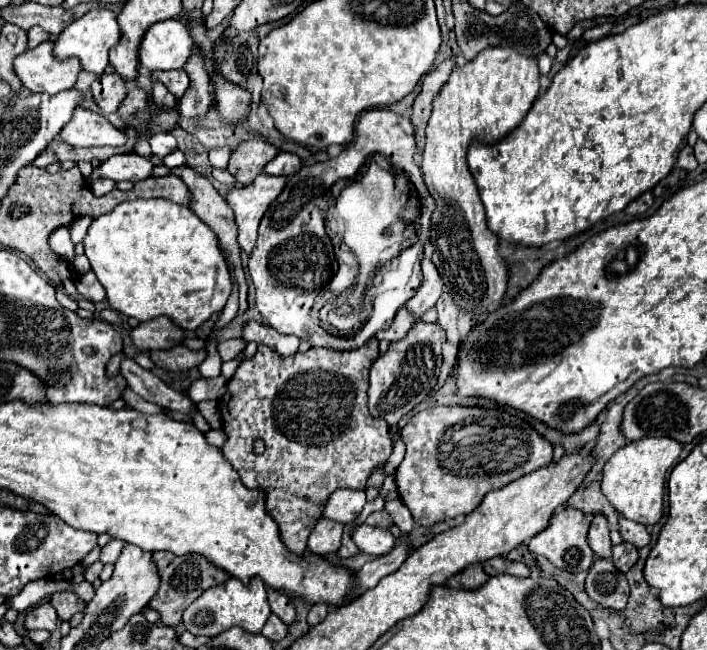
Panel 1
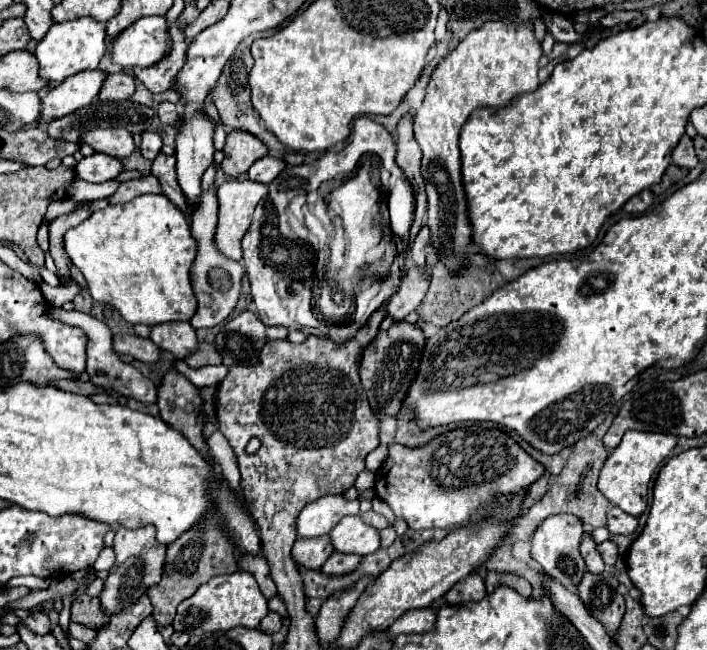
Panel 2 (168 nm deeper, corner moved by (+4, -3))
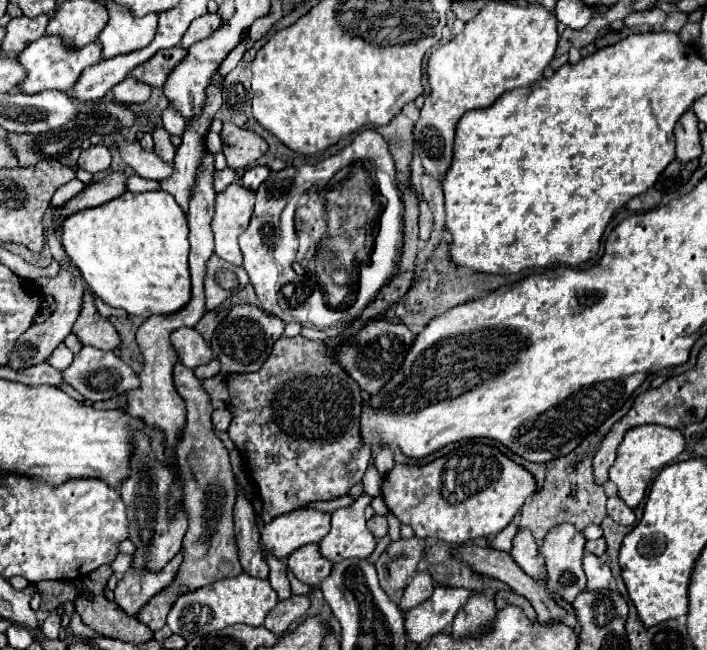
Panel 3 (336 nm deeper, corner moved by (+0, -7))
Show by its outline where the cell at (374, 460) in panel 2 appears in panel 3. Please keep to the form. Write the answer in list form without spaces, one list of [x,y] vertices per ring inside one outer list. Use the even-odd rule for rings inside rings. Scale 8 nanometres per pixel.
[[[371,464],[363,476],[363,494],[371,494],[371,496],[379,496],[381,494],[381,476],[377,472],[377,468]]]

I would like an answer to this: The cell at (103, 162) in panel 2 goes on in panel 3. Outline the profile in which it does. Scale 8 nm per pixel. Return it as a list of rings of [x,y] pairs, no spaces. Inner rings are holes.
[[[101,142],[101,144],[91,144],[89,148],[81,150],[81,156],[79,156],[79,168],[91,172],[91,174],[97,174],[97,172],[103,172],[109,168],[111,164],[111,154],[109,154],[109,148]]]

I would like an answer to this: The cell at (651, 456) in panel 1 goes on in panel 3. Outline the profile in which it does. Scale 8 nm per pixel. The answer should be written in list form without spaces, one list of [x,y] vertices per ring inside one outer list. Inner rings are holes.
[[[661,424],[635,426],[635,428],[627,430],[627,434],[625,434],[625,438],[617,450],[615,464],[609,470],[609,480],[617,484],[617,490],[619,490],[619,496],[623,498],[623,502],[627,506],[635,508],[643,500],[645,490],[655,480],[655,476],[667,464],[671,464],[683,450],[685,450],[685,438],[683,438],[681,430],[667,428]]]

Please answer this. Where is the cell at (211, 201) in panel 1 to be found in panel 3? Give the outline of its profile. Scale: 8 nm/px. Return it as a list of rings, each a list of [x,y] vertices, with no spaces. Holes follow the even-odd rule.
[[[155,128],[153,130],[153,140],[155,140],[155,154],[159,154],[159,158],[163,158],[165,162],[173,162],[175,148],[169,140],[169,132],[165,132],[163,128]]]

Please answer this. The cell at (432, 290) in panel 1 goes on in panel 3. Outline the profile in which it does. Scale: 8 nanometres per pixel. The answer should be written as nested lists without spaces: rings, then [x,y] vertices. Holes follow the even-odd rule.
[[[419,196],[419,238],[421,238],[421,240],[429,240],[431,228],[433,228],[431,210],[429,210],[427,202],[423,200],[423,196]]]

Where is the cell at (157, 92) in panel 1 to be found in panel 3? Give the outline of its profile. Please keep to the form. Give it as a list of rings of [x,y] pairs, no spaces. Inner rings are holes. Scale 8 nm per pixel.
[[[169,106],[167,110],[163,110],[161,118],[163,118],[163,126],[165,126],[165,130],[169,134],[177,134],[177,136],[183,134],[183,130],[185,130],[185,118],[181,116],[181,112],[177,108]]]

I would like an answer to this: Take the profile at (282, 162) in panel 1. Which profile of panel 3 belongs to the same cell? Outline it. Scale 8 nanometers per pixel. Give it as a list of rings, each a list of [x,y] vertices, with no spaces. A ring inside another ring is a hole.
[[[253,166],[249,170],[245,170],[245,174],[241,176],[241,184],[249,190],[257,190],[257,186],[269,176],[269,168],[267,166]]]

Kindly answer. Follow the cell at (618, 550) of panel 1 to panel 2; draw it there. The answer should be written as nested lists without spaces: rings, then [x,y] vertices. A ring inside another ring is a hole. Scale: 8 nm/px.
[[[603,542],[603,544],[597,544],[597,548],[599,548],[599,554],[603,556],[603,560],[605,560],[605,564],[609,564],[609,566],[613,566],[615,562],[617,562],[617,558],[619,558],[619,550],[617,550],[617,544],[615,542]]]

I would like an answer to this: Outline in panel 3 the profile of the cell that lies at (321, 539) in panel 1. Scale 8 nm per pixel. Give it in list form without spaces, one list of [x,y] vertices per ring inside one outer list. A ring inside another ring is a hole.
[[[307,544],[287,558],[287,566],[297,580],[309,586],[319,586],[329,576],[333,564],[321,556],[317,544]]]

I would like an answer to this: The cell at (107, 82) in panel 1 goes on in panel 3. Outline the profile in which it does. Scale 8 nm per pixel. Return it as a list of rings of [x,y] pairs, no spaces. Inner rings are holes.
[[[127,76],[125,80],[121,80],[113,88],[113,96],[115,96],[115,100],[129,102],[129,104],[133,104],[133,102],[147,102],[149,96],[151,96],[151,90],[153,88],[149,88],[149,84],[139,82],[133,76]]]

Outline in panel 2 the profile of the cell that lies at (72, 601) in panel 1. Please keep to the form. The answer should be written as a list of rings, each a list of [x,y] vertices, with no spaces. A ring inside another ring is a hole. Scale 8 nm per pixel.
[[[87,594],[79,596],[73,600],[71,604],[71,620],[85,624],[89,628],[101,628],[103,624],[107,624],[107,616],[101,614],[101,604],[99,598],[91,598]]]

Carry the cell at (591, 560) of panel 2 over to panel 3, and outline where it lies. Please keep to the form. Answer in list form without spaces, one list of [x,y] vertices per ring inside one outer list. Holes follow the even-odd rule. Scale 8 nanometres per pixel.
[[[585,554],[583,570],[585,570],[585,576],[587,576],[587,590],[597,592],[597,590],[609,588],[611,570],[601,558],[597,558],[595,554]]]

